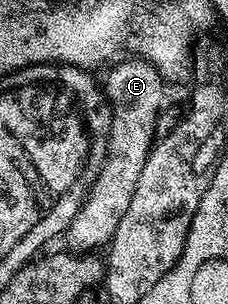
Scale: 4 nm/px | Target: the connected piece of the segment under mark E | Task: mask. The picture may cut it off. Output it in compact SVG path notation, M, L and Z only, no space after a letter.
M128 56L118 65L112 66L105 75L103 88L115 106L113 126L109 132L109 153L100 175L93 182L88 197L67 230L67 238L73 244L70 246L77 251L93 251L98 248L96 245L105 247L113 240L115 227L119 227L135 195L139 175L143 175L143 163L147 163L158 136L157 120L161 117L161 104L165 101L165 78L159 75L154 65L141 57Z

